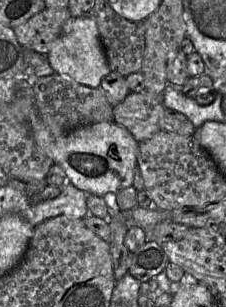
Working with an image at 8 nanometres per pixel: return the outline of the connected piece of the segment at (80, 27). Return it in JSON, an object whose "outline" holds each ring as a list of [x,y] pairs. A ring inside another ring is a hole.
{"outline":[[[89,16],[69,18],[63,25],[62,34],[52,43],[46,58],[55,73],[91,88],[98,88],[102,79],[111,72],[97,24]]]}

